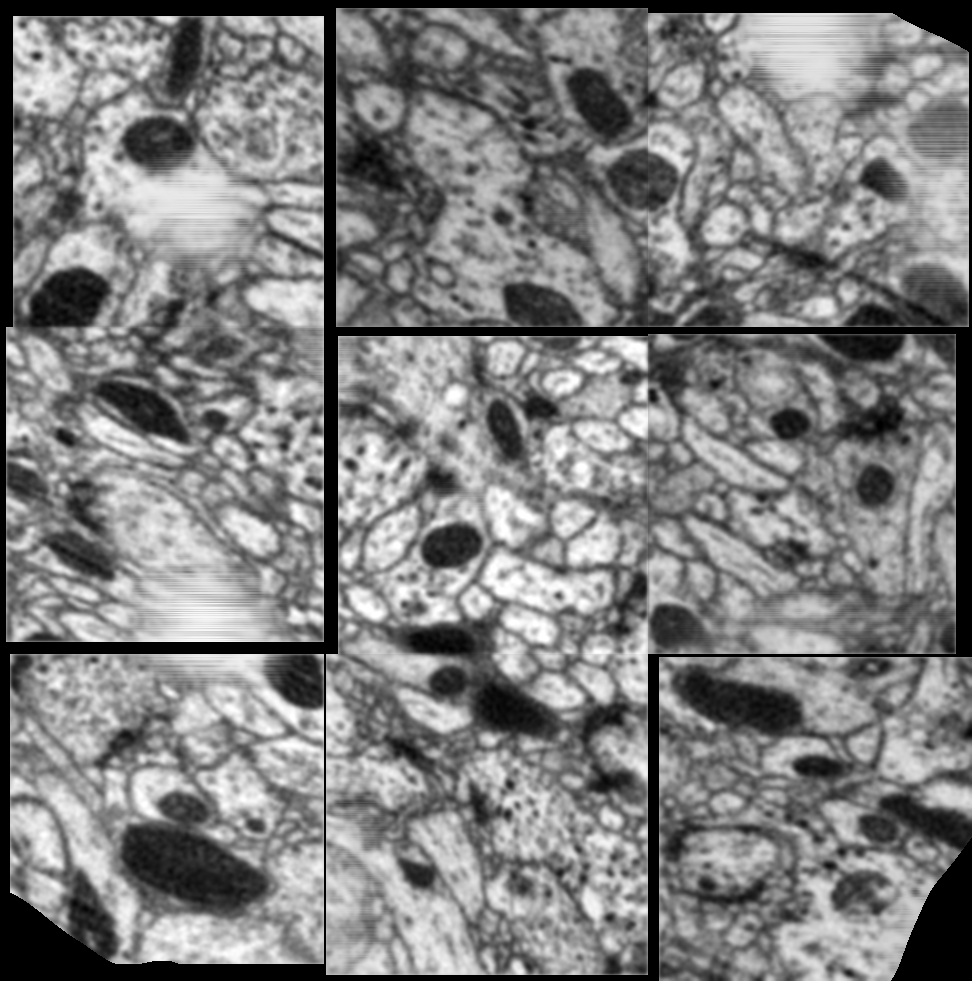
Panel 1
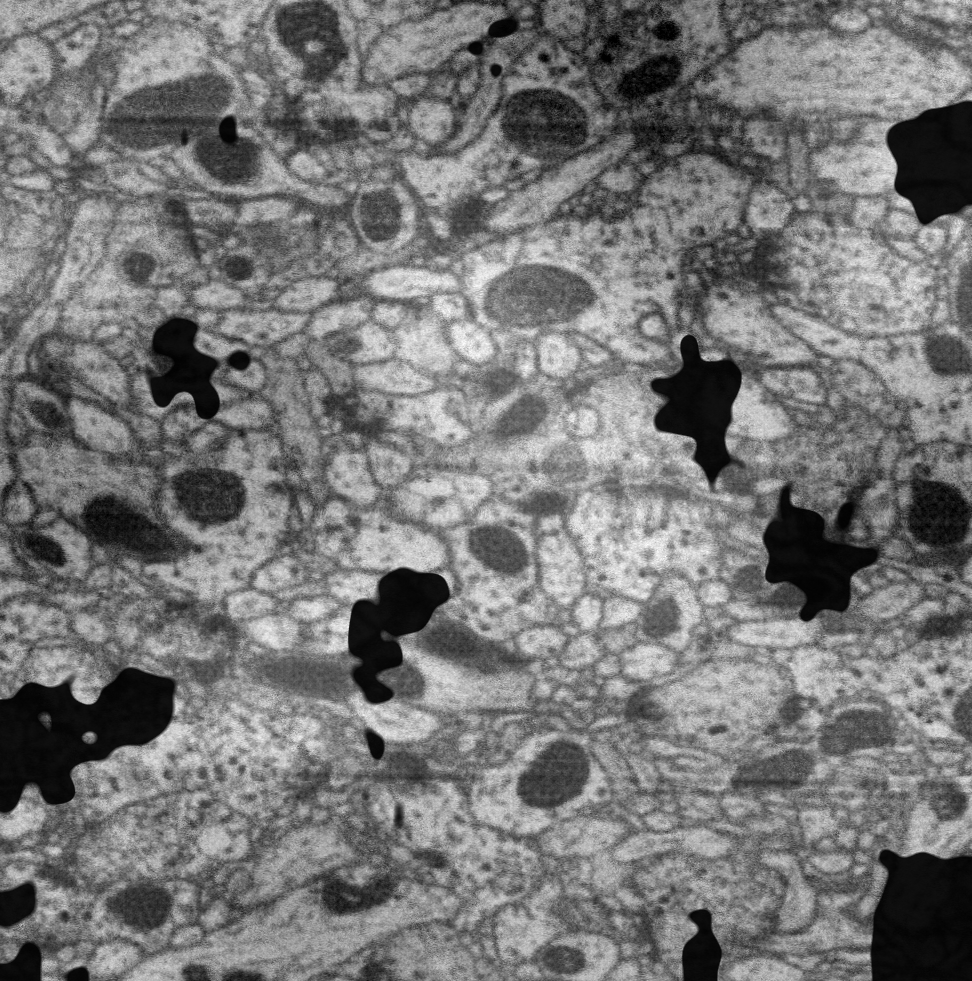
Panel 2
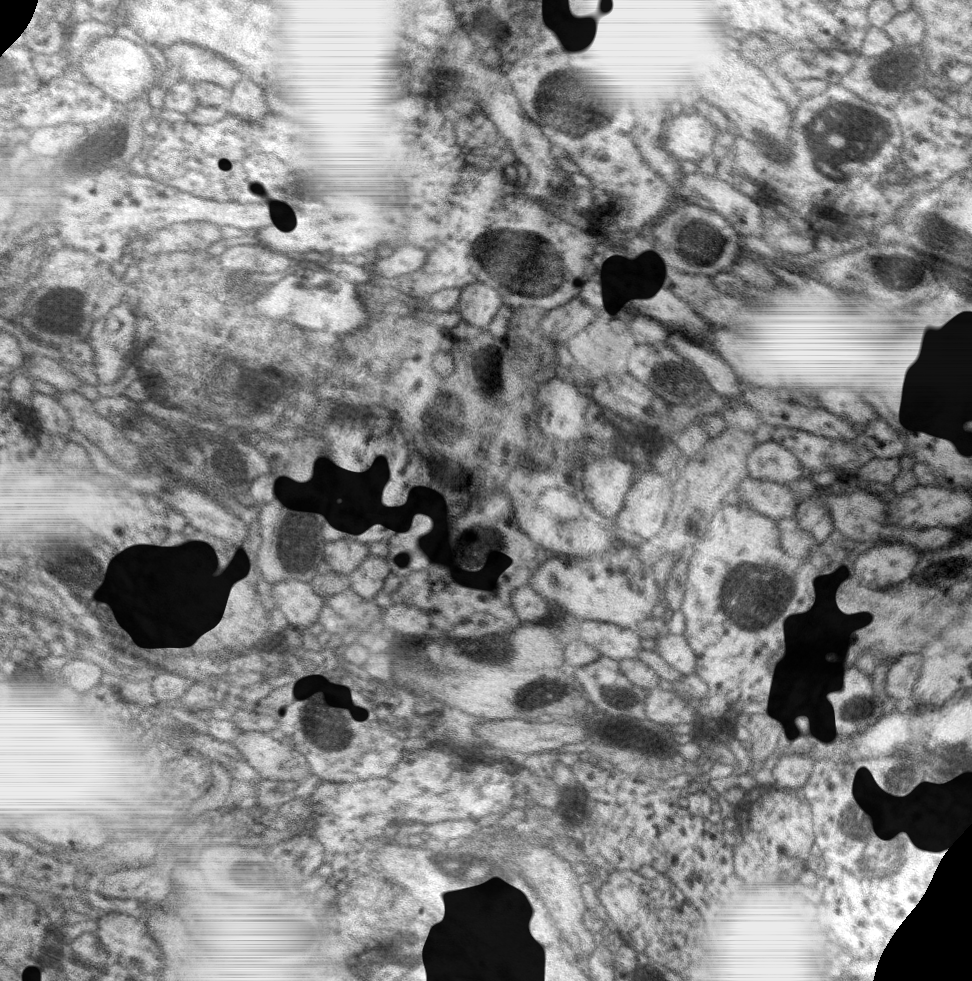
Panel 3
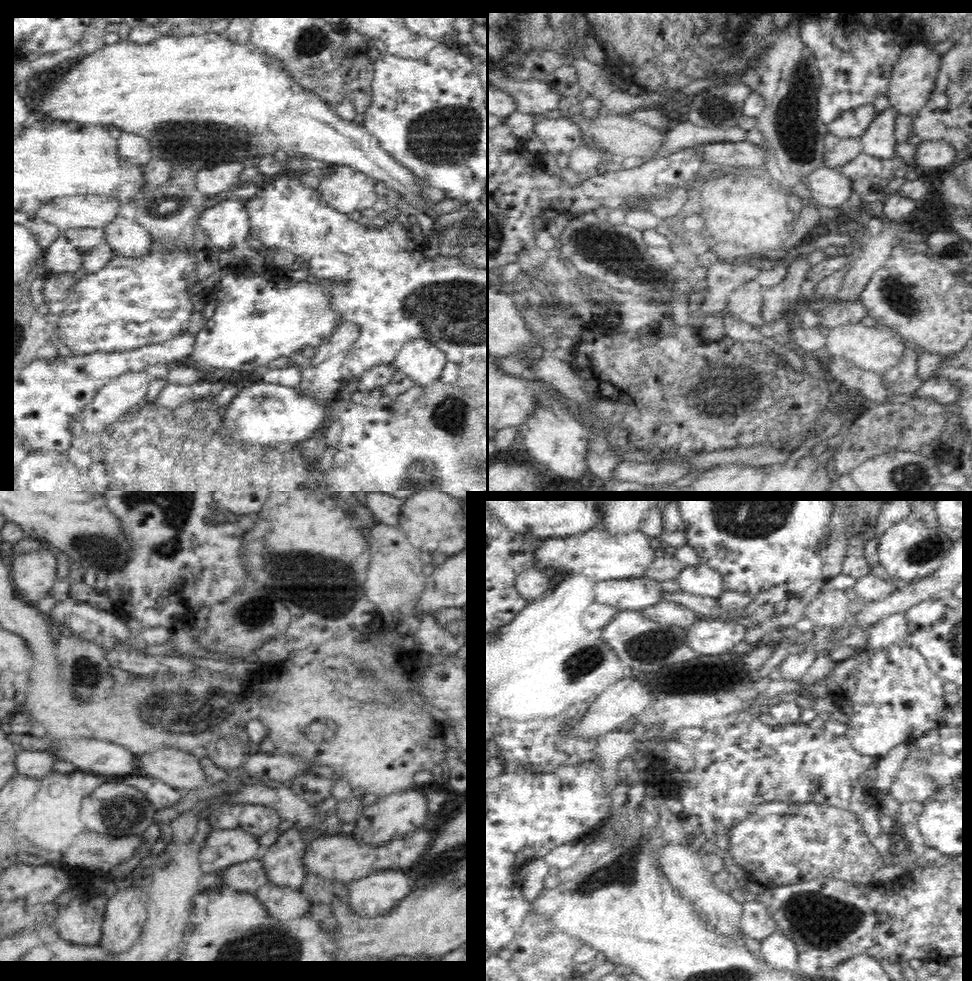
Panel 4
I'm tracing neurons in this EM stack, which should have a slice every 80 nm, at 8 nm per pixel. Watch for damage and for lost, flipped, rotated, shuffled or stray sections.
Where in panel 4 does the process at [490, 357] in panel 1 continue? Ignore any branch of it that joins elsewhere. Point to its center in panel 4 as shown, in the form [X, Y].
[423, 361]

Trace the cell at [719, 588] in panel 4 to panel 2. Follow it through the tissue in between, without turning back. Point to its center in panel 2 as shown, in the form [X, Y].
[284, 571]

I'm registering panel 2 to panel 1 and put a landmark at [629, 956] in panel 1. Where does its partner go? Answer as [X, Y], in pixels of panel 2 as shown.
[77, 809]

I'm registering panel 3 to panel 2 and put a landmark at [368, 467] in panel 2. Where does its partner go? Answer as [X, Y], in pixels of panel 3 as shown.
[621, 505]

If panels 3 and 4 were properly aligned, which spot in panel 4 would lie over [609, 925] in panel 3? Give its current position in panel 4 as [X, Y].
[742, 880]

